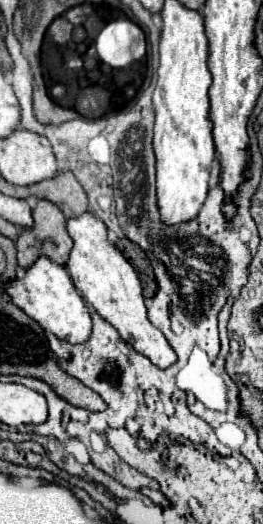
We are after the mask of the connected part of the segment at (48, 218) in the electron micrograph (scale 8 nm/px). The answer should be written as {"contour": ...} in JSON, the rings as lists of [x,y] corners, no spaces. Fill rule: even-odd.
{"contour":[[[40,199],[32,215],[34,227],[22,231],[16,241],[18,265],[28,269],[38,257],[48,257],[58,265],[66,265],[72,251],[72,239],[66,233],[64,213],[54,203]]]}

